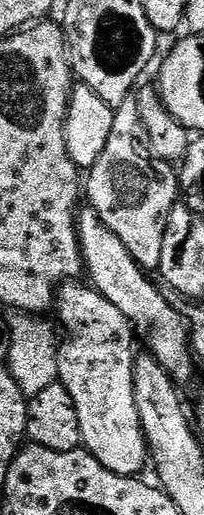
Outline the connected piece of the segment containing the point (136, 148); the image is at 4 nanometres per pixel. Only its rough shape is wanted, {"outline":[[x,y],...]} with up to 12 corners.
{"outline":[[137,99],[114,109],[84,196],[144,270],[160,269],[178,172]]}

